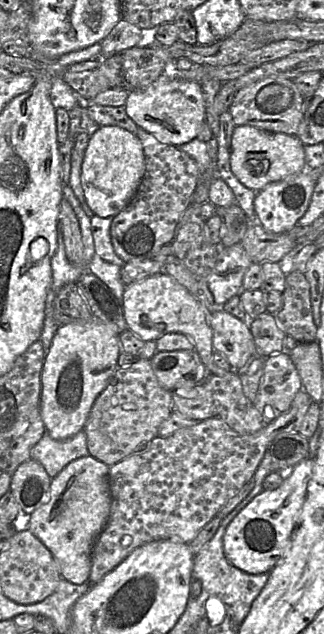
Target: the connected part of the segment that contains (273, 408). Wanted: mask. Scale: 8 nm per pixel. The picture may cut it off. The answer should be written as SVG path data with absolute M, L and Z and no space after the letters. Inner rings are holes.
M284 351L266 357L264 374L254 401L263 427L288 410L302 389L300 375L289 353Z

